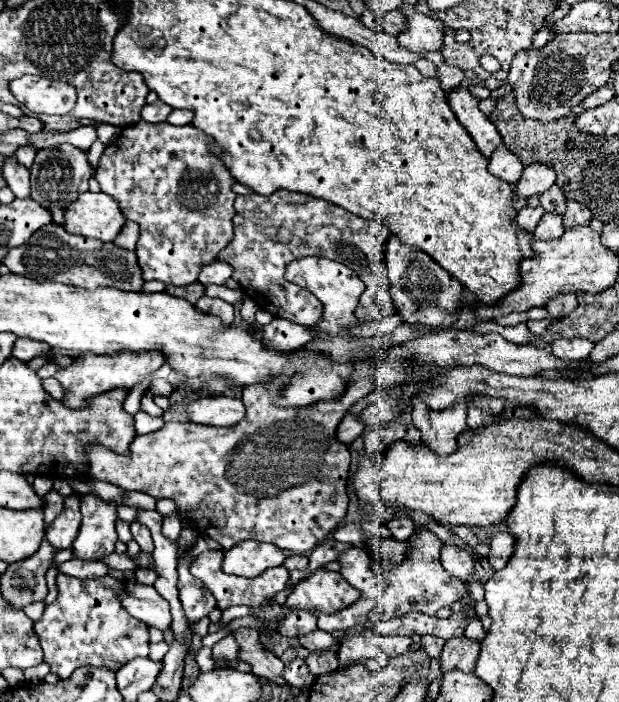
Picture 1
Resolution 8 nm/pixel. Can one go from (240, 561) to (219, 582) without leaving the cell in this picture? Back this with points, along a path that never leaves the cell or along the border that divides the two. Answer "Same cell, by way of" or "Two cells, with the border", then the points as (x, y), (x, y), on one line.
Two cells, with the border (223, 551), (222, 570), (226, 574), (234, 576), (257, 578), (266, 570), (283, 565)

